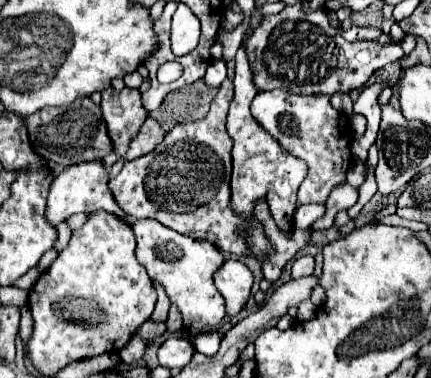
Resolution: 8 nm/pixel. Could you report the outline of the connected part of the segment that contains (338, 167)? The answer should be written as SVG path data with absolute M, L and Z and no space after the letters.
M284 90L258 92L252 100L254 120L278 140L278 144L292 156L310 166L310 174L298 188L298 204L324 204L336 186L346 182L352 164L352 126L346 114L334 110L328 96L296 96Z

